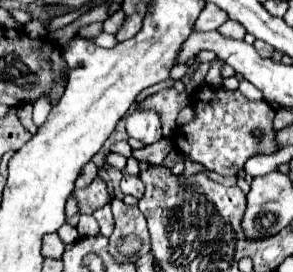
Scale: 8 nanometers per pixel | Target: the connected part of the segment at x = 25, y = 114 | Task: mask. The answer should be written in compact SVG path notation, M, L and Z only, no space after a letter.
M20 106L20 108L18 108L18 118L20 118L20 124L22 124L30 134L36 132L36 126L34 126L34 122L32 122L32 108L30 108L30 106Z

